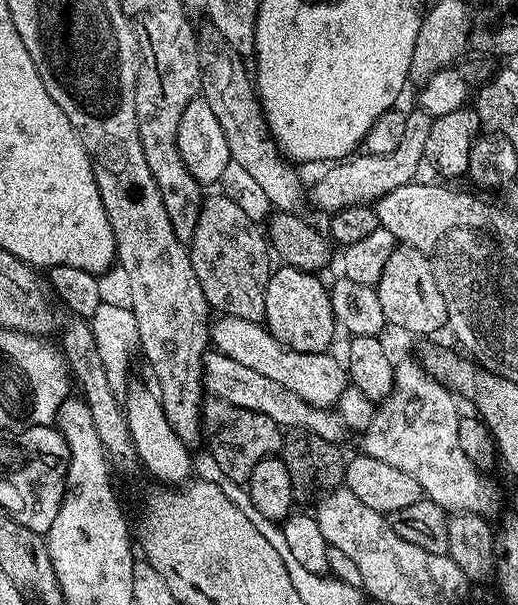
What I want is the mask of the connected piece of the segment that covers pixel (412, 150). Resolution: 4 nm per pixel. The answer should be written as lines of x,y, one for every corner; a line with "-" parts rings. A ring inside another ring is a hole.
415,107
407,113
405,119
405,131
407,135
401,139
401,143
396,149
390,150
389,155
380,155
377,153
360,152
358,155
352,155
338,163
332,164
331,169
327,169
312,185
309,185
309,201
319,209
324,209
327,215
341,211
345,207
362,205
364,203
374,203
381,200
389,191
397,191
397,187
405,187
416,180
419,173
419,164
422,166
425,161
425,142
429,139
429,127
433,118
425,112
424,109

